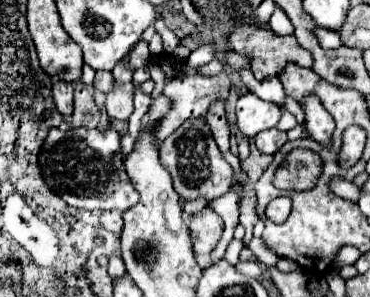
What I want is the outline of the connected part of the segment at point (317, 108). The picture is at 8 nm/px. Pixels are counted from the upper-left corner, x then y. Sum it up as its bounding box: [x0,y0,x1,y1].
[300,93,334,145]

